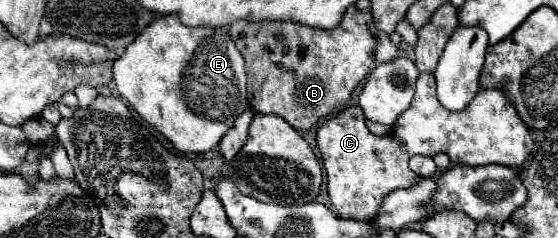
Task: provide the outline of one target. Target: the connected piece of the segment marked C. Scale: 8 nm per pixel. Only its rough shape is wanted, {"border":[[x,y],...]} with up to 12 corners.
{"border":[[433,74],[387,136],[349,106],[319,128],[327,192],[369,222],[421,179],[415,154],[519,168],[529,128],[501,90],[447,112]]}

